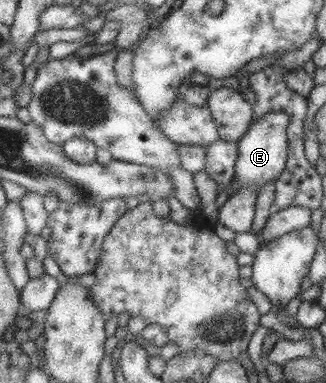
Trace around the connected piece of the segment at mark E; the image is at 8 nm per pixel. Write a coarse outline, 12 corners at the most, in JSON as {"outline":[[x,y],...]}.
{"outline":[[283,111],[250,122],[237,141],[234,178],[256,194],[284,169]]}

